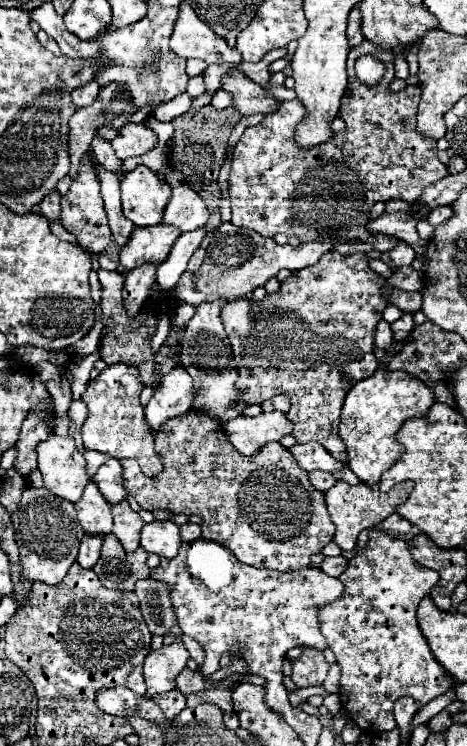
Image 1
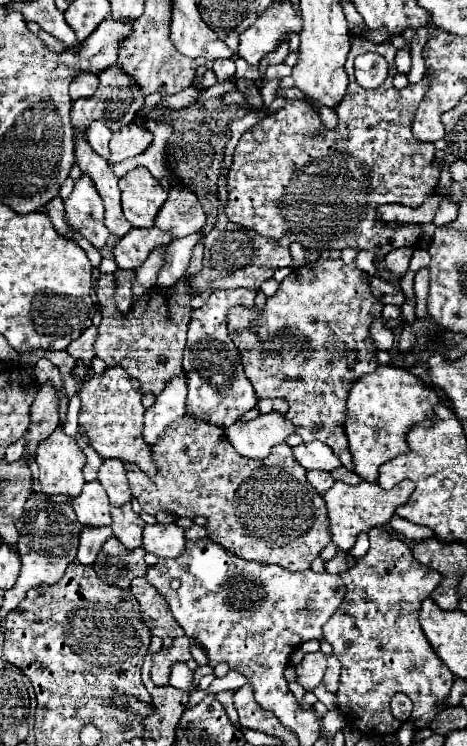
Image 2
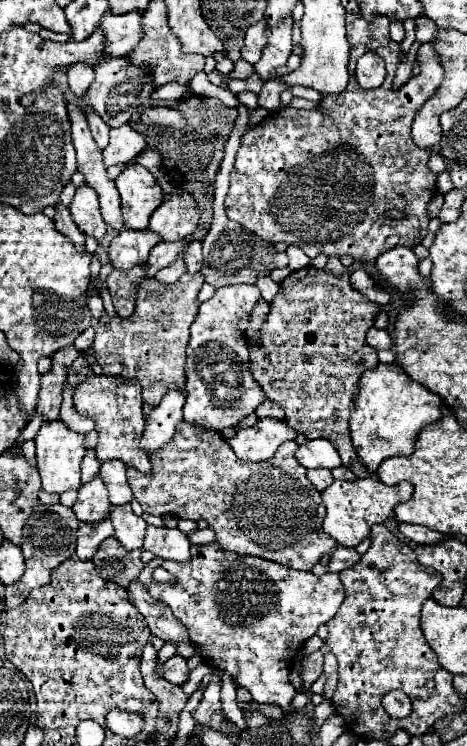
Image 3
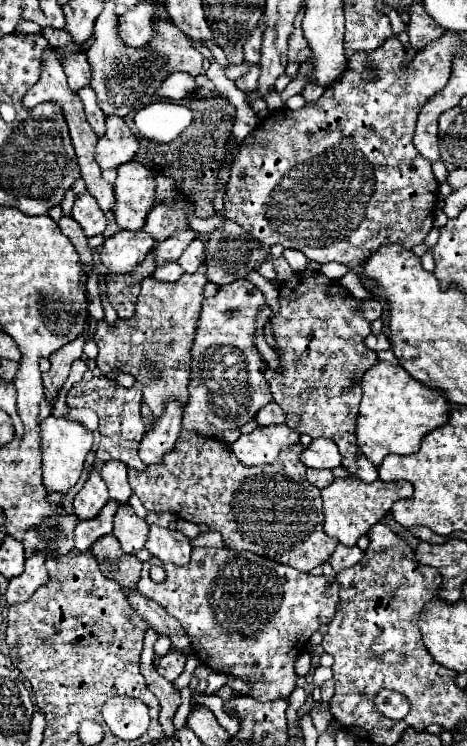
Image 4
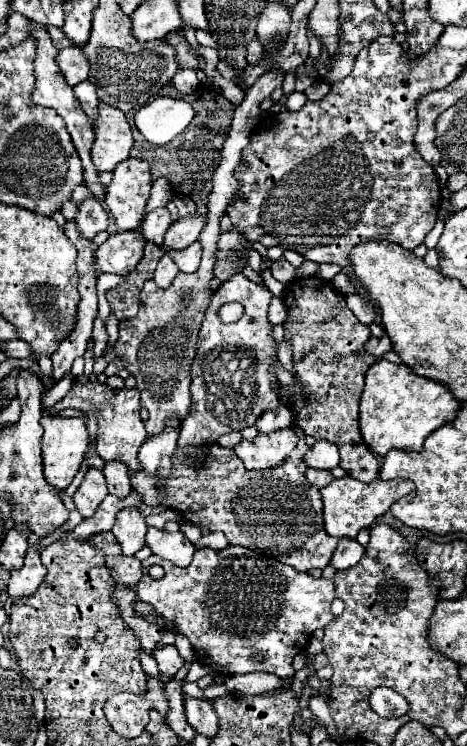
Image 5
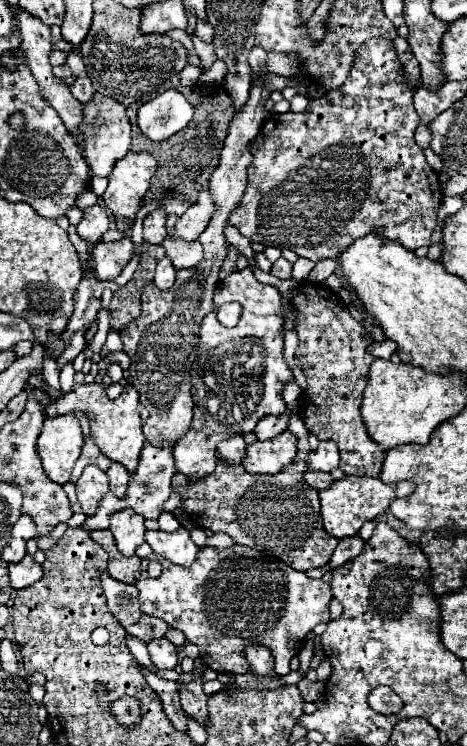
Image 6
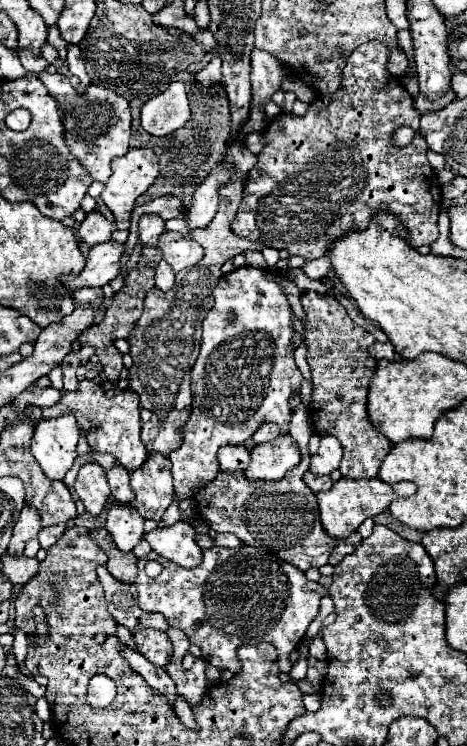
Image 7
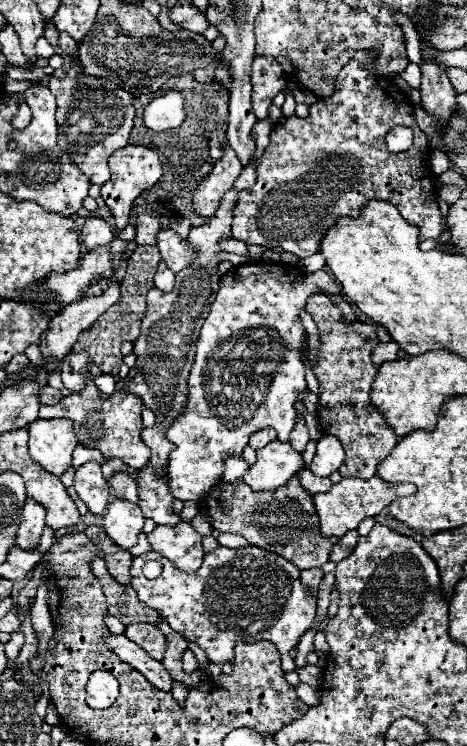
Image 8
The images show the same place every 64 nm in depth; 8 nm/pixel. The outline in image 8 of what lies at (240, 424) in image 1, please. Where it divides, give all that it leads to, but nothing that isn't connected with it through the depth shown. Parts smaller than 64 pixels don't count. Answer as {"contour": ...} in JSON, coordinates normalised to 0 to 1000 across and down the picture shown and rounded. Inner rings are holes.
{"contour":[[[582,590],[548,603],[548,619],[522,635],[522,646],[544,657],[591,657],[651,627],[647,609],[621,592]]]}

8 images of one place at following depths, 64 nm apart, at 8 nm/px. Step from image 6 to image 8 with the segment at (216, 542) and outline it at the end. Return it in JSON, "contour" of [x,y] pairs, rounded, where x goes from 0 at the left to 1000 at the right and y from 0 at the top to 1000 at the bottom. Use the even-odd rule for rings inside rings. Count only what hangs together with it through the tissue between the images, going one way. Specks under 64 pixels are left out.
{"contour":[[[471,716],[467,718],[467,729],[471,732],[484,732],[484,735],[518,735],[518,732],[531,732],[527,724],[510,716]]]}

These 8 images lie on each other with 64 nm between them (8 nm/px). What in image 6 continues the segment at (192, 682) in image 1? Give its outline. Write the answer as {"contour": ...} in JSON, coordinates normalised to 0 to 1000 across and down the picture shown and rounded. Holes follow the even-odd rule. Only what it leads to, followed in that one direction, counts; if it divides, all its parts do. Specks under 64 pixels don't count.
{"contour":[[[338,855],[338,858],[325,858],[317,866],[317,874],[321,874],[321,882],[325,887],[343,895],[343,898],[373,898],[381,893],[381,877],[377,877],[377,869],[373,863],[364,863],[355,855]]]}

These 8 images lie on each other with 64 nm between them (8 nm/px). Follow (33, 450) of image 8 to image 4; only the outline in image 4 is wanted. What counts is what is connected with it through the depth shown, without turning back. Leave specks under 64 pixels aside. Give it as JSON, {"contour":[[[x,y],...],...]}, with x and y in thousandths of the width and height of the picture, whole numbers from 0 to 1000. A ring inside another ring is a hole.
{"contour":[[[103,558],[86,568],[86,603],[90,603],[90,646],[103,660],[146,660],[171,641],[180,617],[197,601],[197,579],[167,566]]]}

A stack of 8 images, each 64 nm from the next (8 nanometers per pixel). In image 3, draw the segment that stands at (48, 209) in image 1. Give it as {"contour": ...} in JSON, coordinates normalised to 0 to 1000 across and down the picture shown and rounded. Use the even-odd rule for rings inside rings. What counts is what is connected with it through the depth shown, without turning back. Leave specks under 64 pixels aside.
{"contour":[[[133,271],[116,273],[116,279],[120,279],[120,290],[116,290],[120,308],[124,308],[128,314],[137,314],[141,319],[150,319],[171,338],[180,338],[180,335],[184,335],[184,330],[180,330],[184,316],[180,316],[180,314],[167,308],[167,303],[158,300],[158,295],[154,295],[154,290],[150,290],[150,282],[146,282]]]}

